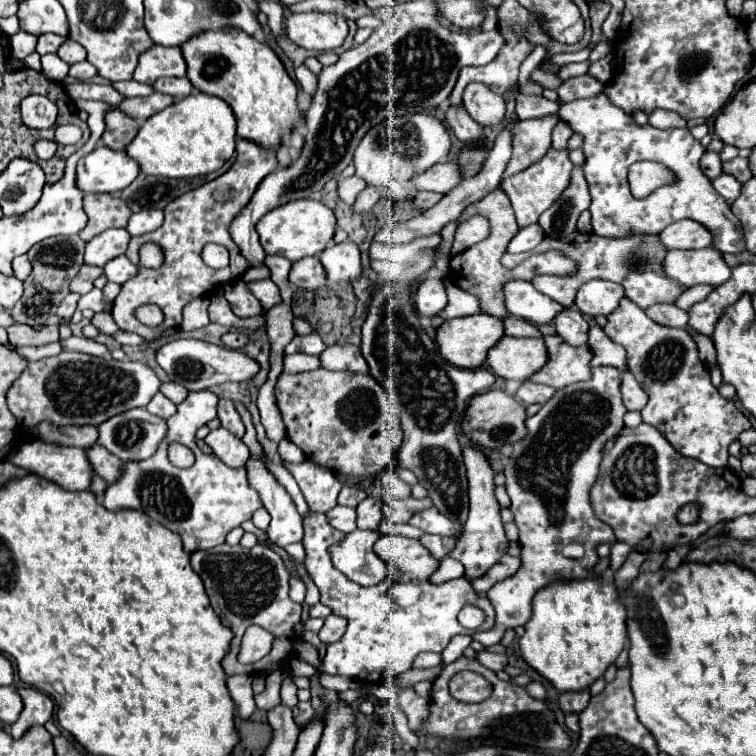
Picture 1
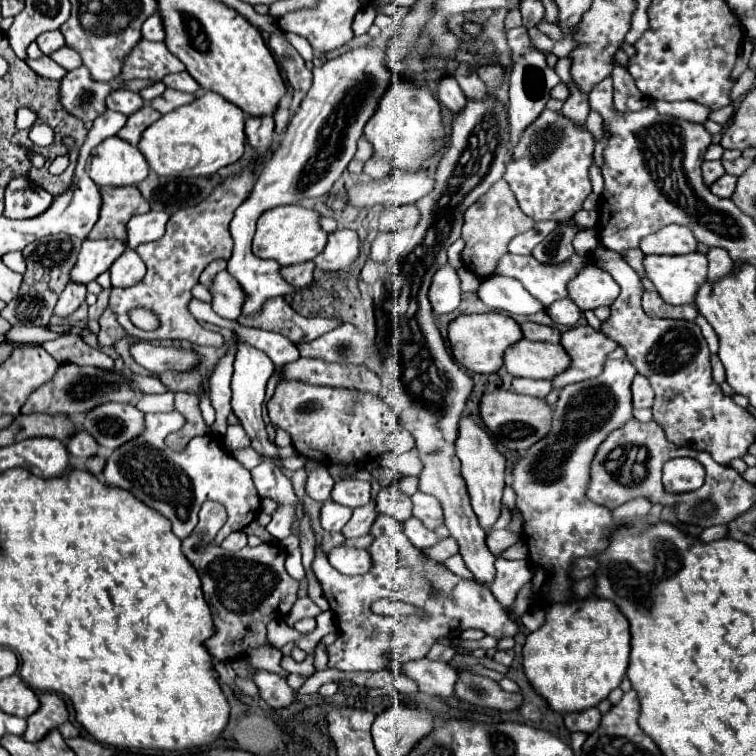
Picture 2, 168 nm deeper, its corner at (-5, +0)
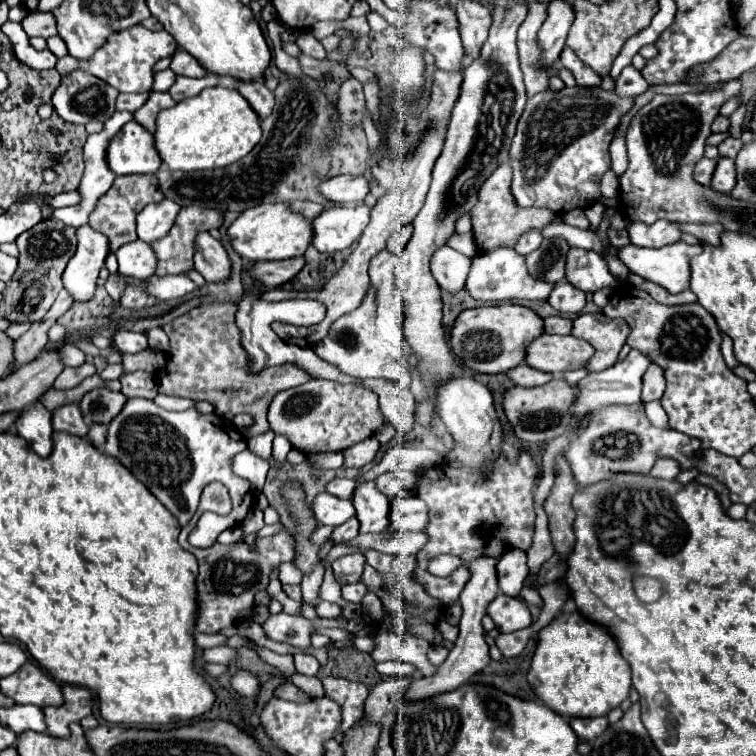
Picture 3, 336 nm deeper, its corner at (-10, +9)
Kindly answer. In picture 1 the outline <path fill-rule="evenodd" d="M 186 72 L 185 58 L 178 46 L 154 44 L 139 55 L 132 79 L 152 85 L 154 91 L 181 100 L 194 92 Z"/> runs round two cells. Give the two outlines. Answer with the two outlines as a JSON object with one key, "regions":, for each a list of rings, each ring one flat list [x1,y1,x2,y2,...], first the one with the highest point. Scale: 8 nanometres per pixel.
{"regions":[[[154,44,139,55,132,79,153,86,155,79,186,77,186,72,185,58,178,46]],[[187,76,155,79,155,83,153,83,152,87,154,91,171,95,178,100,181,100,181,98,187,97,194,92,194,87]]]}

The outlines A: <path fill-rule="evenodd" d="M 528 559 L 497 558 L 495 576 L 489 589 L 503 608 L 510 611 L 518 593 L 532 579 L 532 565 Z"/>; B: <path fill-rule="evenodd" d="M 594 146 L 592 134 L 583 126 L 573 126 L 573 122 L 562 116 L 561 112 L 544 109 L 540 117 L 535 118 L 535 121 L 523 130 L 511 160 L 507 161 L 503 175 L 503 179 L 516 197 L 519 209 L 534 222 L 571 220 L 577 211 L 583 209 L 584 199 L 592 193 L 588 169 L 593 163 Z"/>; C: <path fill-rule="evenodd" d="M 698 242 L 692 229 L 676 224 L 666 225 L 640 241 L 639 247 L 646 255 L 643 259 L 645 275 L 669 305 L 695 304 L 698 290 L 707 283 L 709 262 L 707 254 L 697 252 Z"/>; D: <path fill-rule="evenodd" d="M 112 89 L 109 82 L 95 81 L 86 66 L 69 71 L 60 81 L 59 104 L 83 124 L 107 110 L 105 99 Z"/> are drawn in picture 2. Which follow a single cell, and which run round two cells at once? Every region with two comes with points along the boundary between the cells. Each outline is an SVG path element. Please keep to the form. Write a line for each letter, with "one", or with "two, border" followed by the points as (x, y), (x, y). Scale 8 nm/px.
A: one
B: one
C: two, border (696, 252), (682, 254), (653, 253), (646, 255)
D: one

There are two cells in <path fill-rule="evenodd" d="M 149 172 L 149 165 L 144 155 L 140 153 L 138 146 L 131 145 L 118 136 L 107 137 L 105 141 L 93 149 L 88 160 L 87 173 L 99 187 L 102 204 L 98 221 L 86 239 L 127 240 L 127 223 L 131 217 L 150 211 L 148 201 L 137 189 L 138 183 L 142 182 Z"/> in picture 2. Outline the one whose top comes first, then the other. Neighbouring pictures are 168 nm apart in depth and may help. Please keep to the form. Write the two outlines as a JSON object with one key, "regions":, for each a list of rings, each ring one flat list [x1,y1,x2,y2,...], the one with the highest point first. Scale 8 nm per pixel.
{"regions":[[[118,136,107,137,91,152,87,173,99,187,138,186,148,176,149,165,138,146]],[[135,185,99,188,101,207,98,221,86,239,127,240,127,223,134,215,145,214,150,206]]]}

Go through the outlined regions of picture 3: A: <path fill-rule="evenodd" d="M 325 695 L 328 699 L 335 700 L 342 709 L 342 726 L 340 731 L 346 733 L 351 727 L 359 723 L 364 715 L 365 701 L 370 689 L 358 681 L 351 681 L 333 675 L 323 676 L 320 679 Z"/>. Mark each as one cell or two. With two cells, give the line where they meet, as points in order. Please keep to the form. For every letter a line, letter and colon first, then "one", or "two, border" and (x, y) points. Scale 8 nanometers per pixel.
A: one

